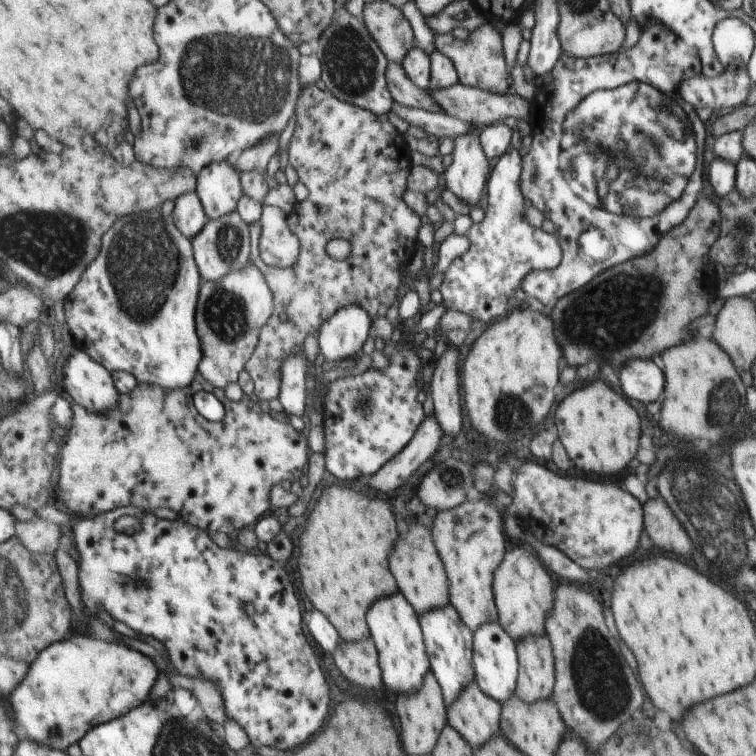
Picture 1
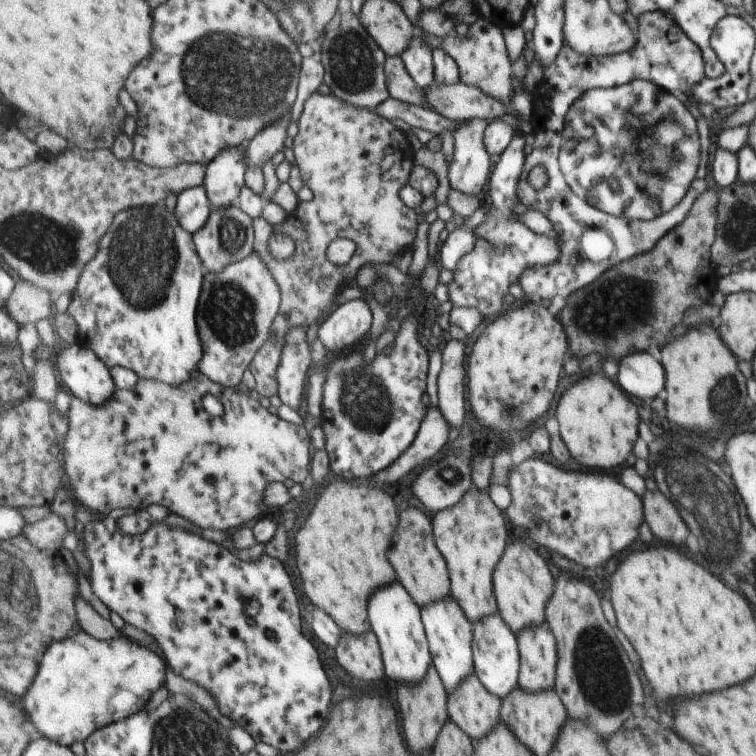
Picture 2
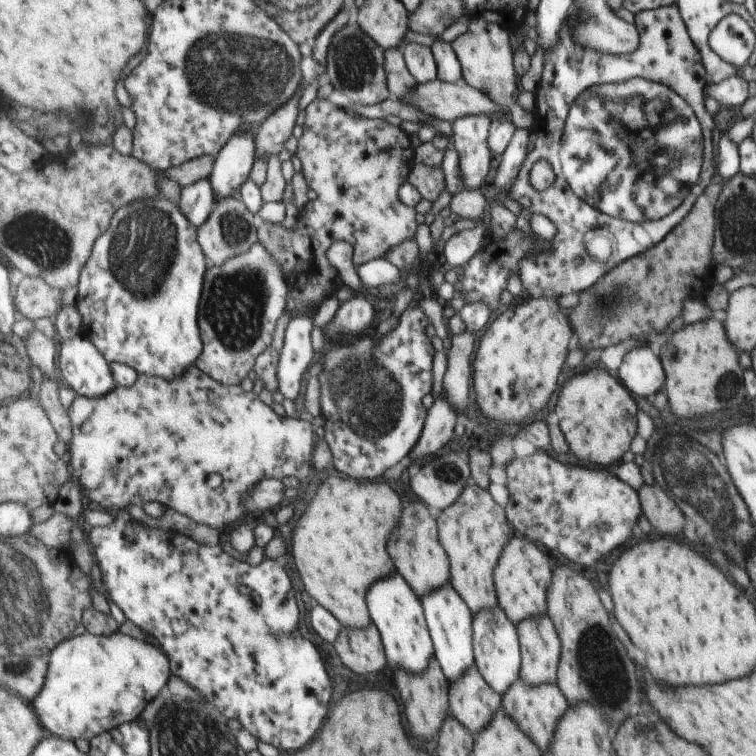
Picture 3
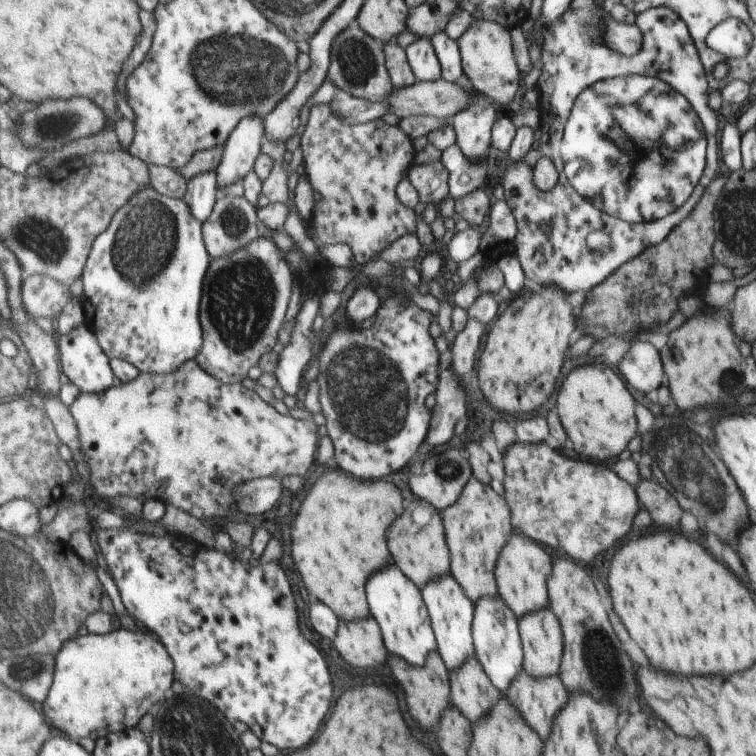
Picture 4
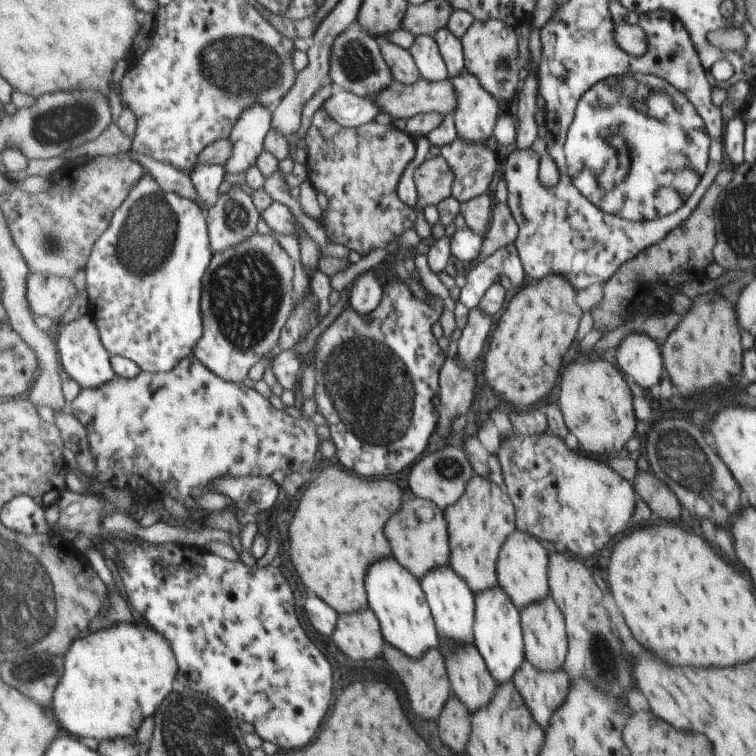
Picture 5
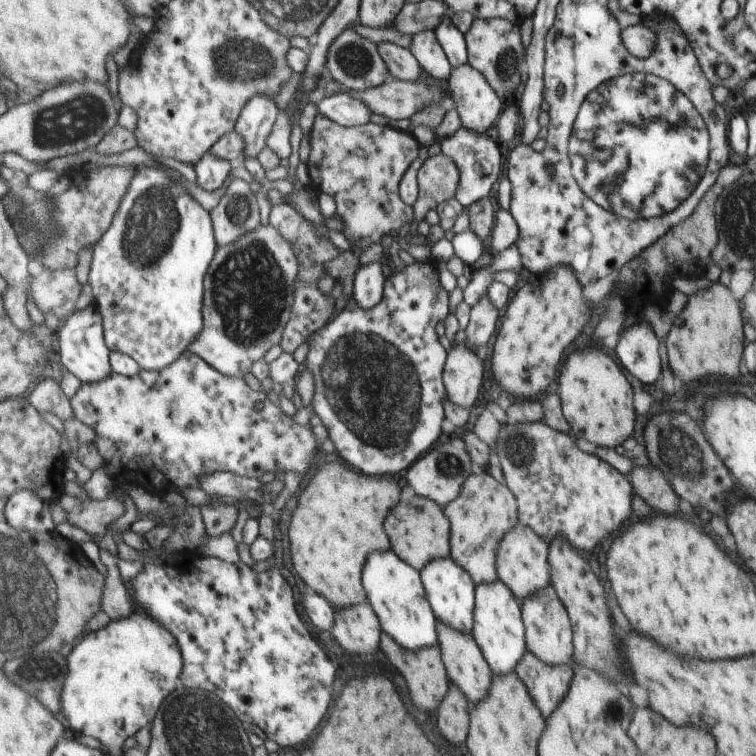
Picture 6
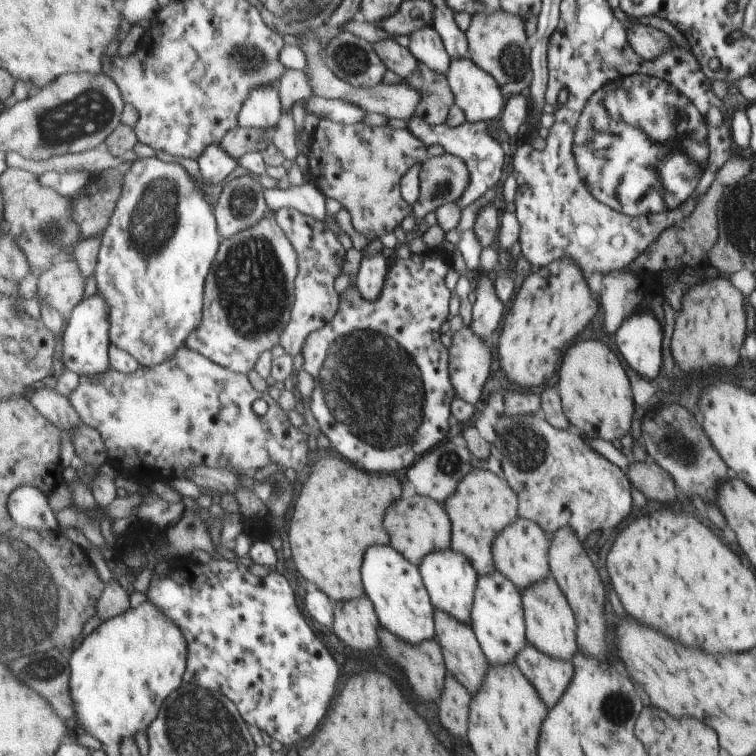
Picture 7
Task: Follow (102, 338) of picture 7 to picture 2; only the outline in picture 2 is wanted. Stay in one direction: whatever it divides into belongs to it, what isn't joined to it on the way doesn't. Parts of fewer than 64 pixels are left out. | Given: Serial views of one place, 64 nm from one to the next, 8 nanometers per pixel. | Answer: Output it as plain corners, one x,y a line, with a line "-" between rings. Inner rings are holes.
79,339
73,345
59,349
61,354
57,360
61,379
71,394
81,401
92,403
94,406
104,406
114,400
117,392
110,369
95,355
93,350
85,347

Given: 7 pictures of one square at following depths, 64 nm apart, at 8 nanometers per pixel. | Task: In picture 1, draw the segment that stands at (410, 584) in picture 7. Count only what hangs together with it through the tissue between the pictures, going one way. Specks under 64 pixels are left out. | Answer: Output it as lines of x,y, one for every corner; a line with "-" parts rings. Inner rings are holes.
400,592
378,599
369,608
368,634
379,656
380,678
385,682
385,688
399,695
417,692
423,684
429,664
423,650
419,616

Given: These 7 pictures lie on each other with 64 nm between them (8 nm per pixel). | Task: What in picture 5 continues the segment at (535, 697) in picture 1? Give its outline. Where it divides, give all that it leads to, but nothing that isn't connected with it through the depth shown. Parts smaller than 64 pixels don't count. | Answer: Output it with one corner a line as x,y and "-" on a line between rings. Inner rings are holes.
546,597
539,603
521,609
519,614
524,661
533,669
545,673
553,673
555,670
561,669
567,653
567,642
563,616
556,608
556,604
552,602
550,597

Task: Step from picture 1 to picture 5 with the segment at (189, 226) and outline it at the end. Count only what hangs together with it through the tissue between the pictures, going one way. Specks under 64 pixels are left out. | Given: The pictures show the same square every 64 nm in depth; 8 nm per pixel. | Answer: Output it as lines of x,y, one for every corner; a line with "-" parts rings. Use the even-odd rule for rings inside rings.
199,165
191,172
191,178
199,198
195,202
203,213
208,214
229,184
224,165

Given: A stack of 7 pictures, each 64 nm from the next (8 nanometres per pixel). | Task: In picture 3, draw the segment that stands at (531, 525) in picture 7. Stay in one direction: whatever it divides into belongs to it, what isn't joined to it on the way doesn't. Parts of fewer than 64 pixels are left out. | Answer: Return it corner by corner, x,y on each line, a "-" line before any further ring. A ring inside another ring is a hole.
513,535
513,542
509,542
509,550
501,554
501,566
497,566
497,605
515,626
529,617
546,613
547,592
551,580
549,558
535,544
531,544
529,539

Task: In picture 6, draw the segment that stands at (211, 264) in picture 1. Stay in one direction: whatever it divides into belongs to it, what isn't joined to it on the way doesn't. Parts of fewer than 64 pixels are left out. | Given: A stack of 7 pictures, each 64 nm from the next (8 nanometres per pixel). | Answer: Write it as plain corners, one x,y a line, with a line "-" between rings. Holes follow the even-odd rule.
230,180
223,192
219,205
210,211
218,248
254,232
262,222
257,196
245,180

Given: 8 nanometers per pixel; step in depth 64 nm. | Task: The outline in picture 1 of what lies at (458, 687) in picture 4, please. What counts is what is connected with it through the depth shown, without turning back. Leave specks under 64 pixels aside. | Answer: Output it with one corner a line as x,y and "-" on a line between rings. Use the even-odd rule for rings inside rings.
474,681
465,686
448,710
449,726
471,748
479,748
500,734
500,704
488,698

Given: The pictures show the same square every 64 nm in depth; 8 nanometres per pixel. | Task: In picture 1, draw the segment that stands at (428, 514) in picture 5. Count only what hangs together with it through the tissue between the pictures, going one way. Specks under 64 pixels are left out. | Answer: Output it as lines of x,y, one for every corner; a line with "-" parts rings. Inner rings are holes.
407,521
407,534
398,536
393,550
388,556
388,570
395,580
399,592
407,600
417,616
436,609
443,609
449,604
447,578
436,554
431,531
423,528
421,524
411,524

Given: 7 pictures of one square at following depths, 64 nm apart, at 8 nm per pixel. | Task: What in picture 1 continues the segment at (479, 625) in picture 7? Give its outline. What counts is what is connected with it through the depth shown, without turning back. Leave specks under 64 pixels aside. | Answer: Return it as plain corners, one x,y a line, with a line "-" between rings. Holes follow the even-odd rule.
499,621
489,622
473,631
473,667
474,684
488,698
501,704
514,697
516,679
519,677
519,656
516,655
517,644
512,642
507,632
501,628

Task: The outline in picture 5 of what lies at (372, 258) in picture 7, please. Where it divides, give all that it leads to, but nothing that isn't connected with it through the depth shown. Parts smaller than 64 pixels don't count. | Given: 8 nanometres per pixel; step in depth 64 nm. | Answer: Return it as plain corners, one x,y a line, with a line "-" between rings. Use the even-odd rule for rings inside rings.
373,270
359,275
353,280
353,286
348,292
347,304
350,310
363,317
369,315
379,305
381,288

